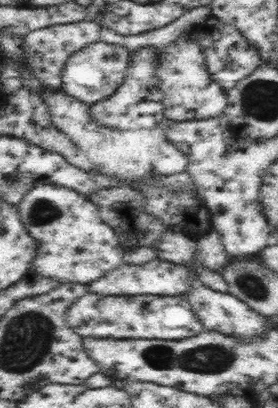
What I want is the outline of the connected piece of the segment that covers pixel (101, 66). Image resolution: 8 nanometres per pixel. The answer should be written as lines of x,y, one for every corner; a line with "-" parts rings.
102,40
96,44
90,43
65,62
61,76
62,87
74,99
91,105
100,103
101,100
112,96
124,82
130,59
131,52
123,46
108,44

